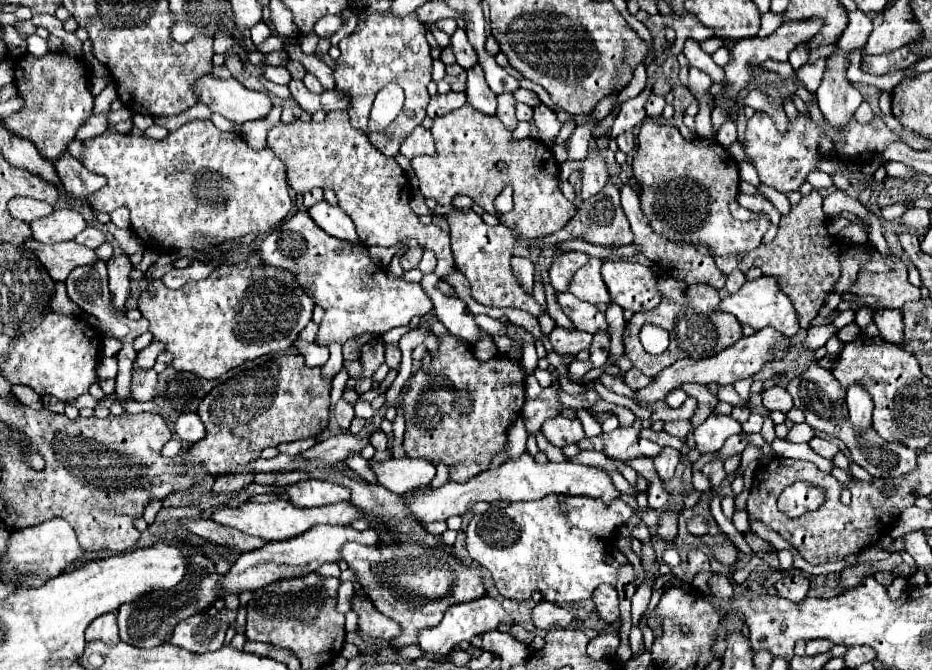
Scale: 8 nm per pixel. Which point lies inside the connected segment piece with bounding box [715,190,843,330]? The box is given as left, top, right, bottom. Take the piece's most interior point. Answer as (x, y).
(804, 258)

